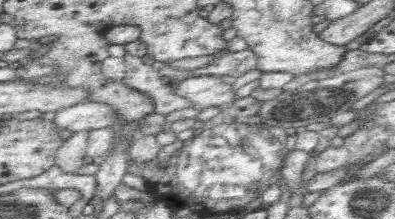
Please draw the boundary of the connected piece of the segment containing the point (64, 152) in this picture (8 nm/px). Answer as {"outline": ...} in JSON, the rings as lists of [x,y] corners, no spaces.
{"outline":[[[77,131],[73,133],[56,150],[55,165],[59,166],[66,173],[75,174],[75,171],[84,165],[87,155],[89,131]]]}

